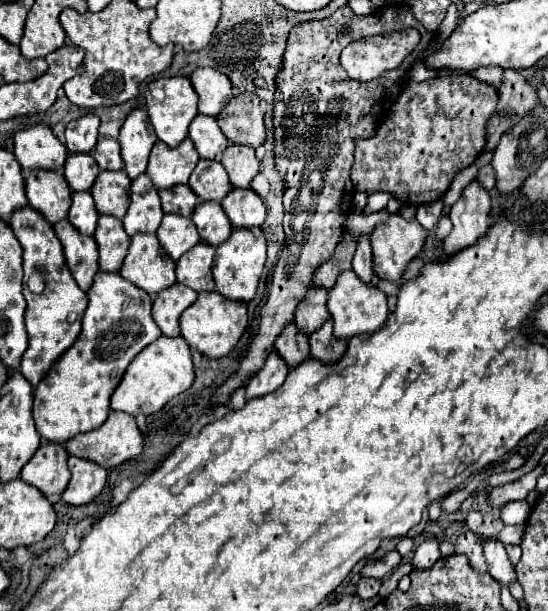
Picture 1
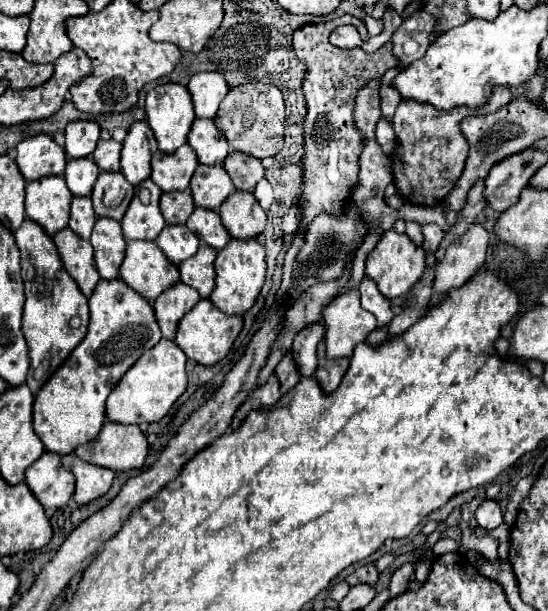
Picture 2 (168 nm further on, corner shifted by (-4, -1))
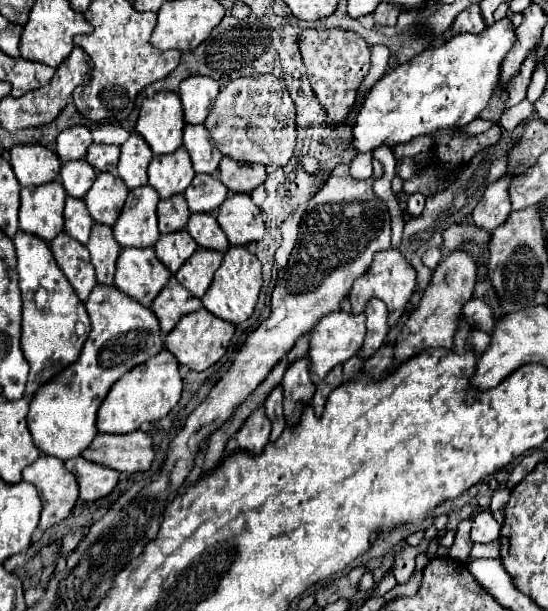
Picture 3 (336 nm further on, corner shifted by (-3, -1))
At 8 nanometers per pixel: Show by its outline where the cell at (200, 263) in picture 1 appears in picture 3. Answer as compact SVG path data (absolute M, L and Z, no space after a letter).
M197 249L187 263L175 273L177 281L195 297L203 297L203 293L209 289L213 281L213 273L219 269L223 259L223 253L209 251L209 249Z

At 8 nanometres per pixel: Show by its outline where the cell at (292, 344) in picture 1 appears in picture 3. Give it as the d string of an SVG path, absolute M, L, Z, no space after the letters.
M277 385L271 395L265 401L265 409L267 409L267 417L273 423L271 429L271 441L277 439L281 435L281 431L285 429L285 413L283 413L283 389L281 385Z

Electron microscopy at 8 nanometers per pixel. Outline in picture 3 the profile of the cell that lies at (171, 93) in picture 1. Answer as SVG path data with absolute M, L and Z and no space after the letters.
M159 91L143 101L135 131L143 135L155 155L175 153L183 143L183 105L173 91Z

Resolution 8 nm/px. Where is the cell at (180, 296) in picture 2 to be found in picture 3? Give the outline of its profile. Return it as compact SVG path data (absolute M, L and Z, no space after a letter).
M175 277L169 279L169 283L161 289L161 293L155 297L151 305L153 313L159 319L163 335L167 335L183 315L193 313L201 307L203 307L201 299L193 297Z

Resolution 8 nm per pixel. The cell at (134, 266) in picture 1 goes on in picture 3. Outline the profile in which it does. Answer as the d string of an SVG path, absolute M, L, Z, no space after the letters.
M127 247L117 259L115 287L137 299L141 305L151 307L153 299L171 277L173 273L159 263L153 247Z

